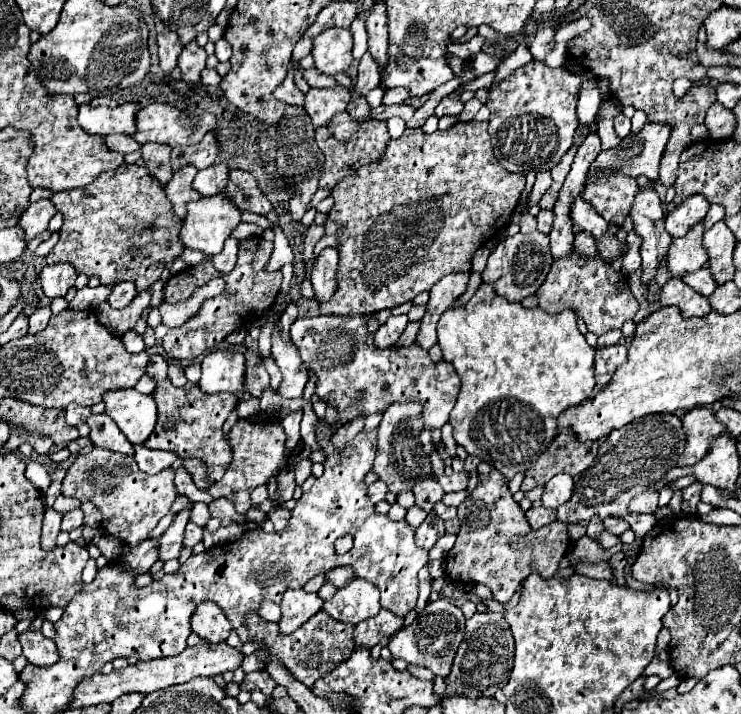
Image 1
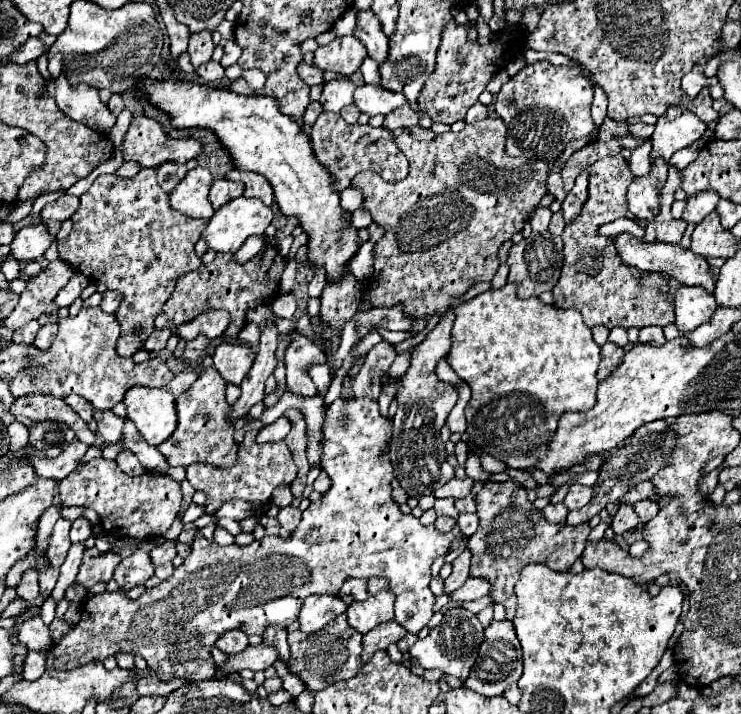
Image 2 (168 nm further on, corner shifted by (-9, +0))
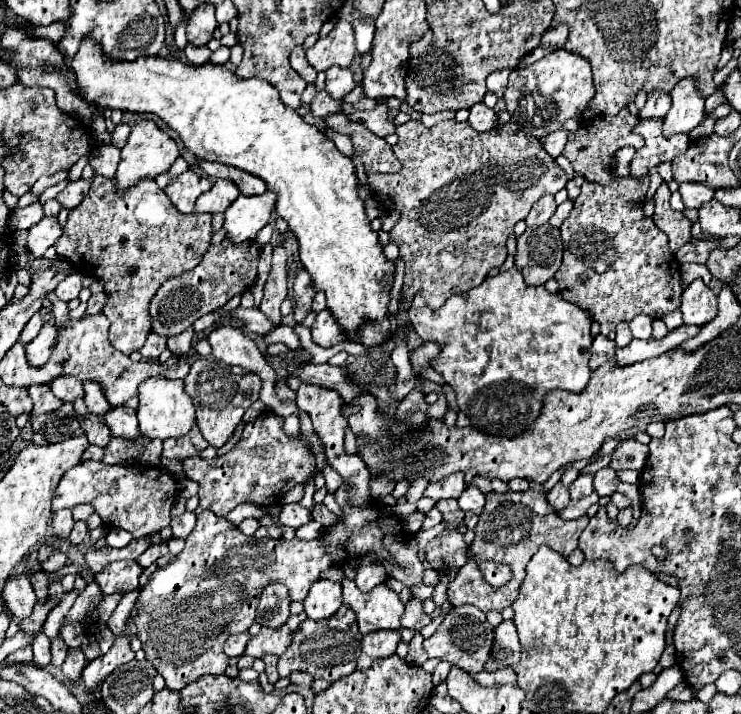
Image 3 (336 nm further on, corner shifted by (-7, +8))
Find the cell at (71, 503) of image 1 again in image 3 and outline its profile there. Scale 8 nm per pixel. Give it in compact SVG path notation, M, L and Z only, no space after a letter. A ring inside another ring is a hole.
M60 509L60 511L54 513L54 517L52 517L52 532L56 537L68 537L73 525L72 509Z

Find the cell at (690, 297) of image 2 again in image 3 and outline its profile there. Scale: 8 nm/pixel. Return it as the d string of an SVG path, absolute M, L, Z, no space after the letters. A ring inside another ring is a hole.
M696 279L684 289L680 311L686 325L706 325L716 317L716 295L708 285L702 285L702 279Z

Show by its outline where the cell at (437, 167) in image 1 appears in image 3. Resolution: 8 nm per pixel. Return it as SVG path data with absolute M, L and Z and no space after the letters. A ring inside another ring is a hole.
M408 121L396 127L398 143L394 145L396 157L402 161L402 171L394 175L370 173L368 185L376 199L388 209L400 215L398 223L390 231L390 241L398 245L400 259L406 265L404 287L400 305L410 309L416 295L420 295L428 307L438 309L448 297L466 293L478 287L490 269L500 267L506 259L506 239L514 225L526 219L532 205L544 195L556 195L564 189L568 177L558 163L544 151L536 137L522 137L522 131L514 123L496 125L494 129L480 133L466 123L440 121L434 127L424 127L420 121Z

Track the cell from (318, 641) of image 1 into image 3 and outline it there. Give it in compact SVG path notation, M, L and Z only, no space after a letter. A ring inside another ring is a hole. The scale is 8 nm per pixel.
M342 605L334 615L326 617L322 621L306 619L302 623L310 623L308 631L304 631L302 625L300 625L300 629L296 631L290 647L278 659L280 677L288 677L292 671L306 671L308 675L312 675L314 681L318 681L318 679L336 681L336 679L356 671L362 633L358 631L354 611L348 605Z

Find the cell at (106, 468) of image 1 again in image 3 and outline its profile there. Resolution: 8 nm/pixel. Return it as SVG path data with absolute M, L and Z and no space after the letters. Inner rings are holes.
M82 461L68 469L58 483L52 499L52 509L74 507L80 503L94 505L96 513L110 527L120 527L130 531L136 539L160 531L170 523L170 509L178 497L176 479L150 465L106 465L102 461Z

